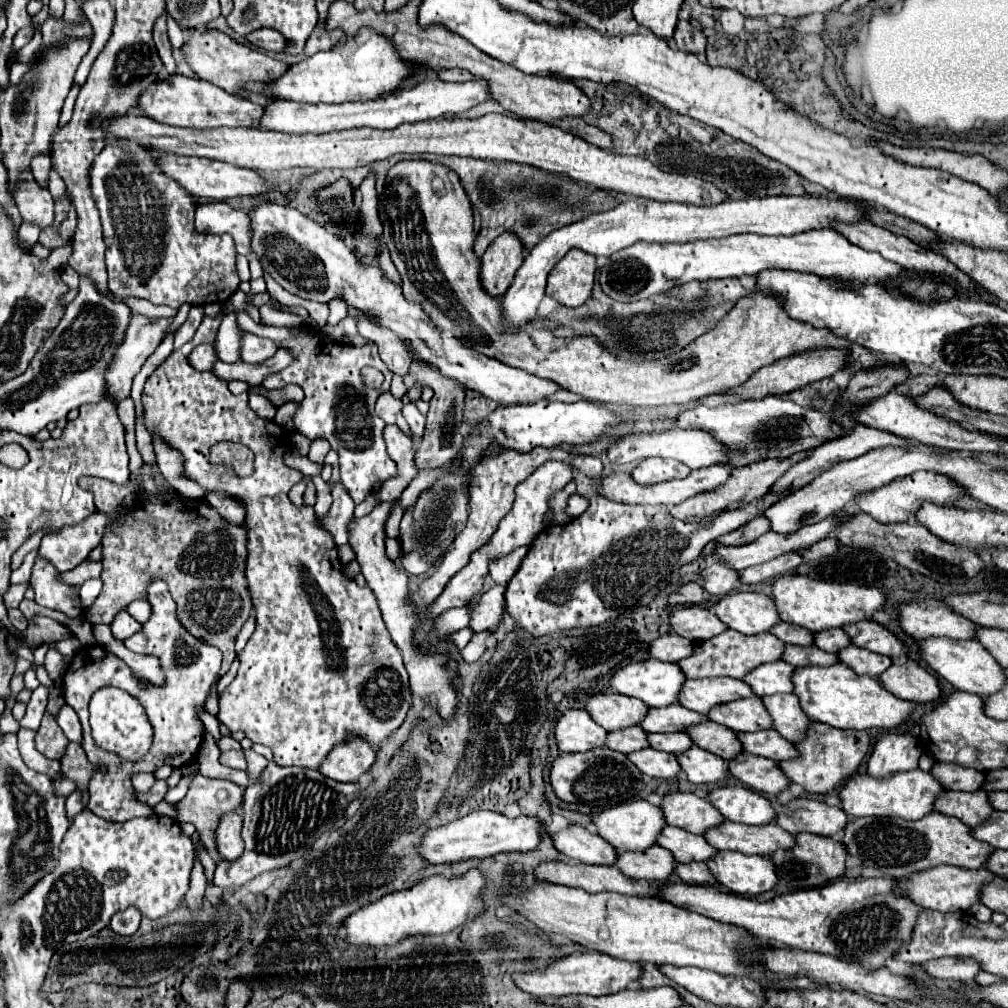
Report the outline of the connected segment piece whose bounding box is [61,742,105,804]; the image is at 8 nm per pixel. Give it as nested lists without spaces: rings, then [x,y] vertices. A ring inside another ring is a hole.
[[[71,742],[67,746],[65,756],[61,758],[61,770],[63,770],[63,776],[75,780],[77,788],[85,792],[83,794],[83,802],[87,804],[87,784],[89,784],[89,780],[91,780],[91,776],[93,776],[95,770],[105,772],[105,767],[93,768],[93,764],[87,760],[83,748],[79,744]]]

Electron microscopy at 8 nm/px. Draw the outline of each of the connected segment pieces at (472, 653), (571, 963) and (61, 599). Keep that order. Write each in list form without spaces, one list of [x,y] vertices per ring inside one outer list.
[[[487,630],[487,632],[481,632],[481,634],[475,634],[475,636],[471,638],[471,642],[461,650],[461,658],[463,658],[465,662],[475,662],[475,660],[485,652],[485,644],[487,644],[489,636],[491,636],[489,630]]]
[[[573,952],[543,970],[533,970],[533,972],[525,972],[525,974],[517,972],[511,976],[513,976],[513,982],[517,988],[521,988],[523,992],[529,992],[533,996],[567,996],[567,994],[603,996],[603,994],[619,992],[623,988],[631,988],[631,984],[637,982],[641,976],[641,966],[637,962],[611,958],[611,956],[599,954],[599,952]]]
[[[43,556],[35,558],[29,582],[31,582],[31,588],[35,590],[35,602],[39,602],[43,608],[59,610],[65,614],[67,584],[61,582],[61,572],[57,572],[47,558]]]

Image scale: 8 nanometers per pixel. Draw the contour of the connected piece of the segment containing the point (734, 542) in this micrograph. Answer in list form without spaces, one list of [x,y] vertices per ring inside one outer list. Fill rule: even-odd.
[[[763,516],[743,524],[741,528],[737,528],[735,532],[729,532],[727,536],[719,536],[717,544],[727,544],[727,546],[741,546],[741,544],[749,544],[753,540],[757,540],[759,536],[763,536],[765,532],[769,532],[769,522],[763,520]]]

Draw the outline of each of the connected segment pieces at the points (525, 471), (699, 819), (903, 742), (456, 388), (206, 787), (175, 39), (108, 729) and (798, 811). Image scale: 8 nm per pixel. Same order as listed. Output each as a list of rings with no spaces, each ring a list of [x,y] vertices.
[[[533,448],[531,452],[515,452],[515,450],[503,450],[503,452],[489,452],[483,462],[475,468],[473,478],[471,478],[471,488],[469,488],[469,518],[467,524],[463,528],[463,532],[455,538],[453,546],[447,550],[447,554],[443,556],[441,564],[437,566],[437,570],[425,578],[415,590],[411,590],[411,604],[415,604],[415,608],[423,610],[427,606],[431,606],[431,602],[435,602],[435,598],[443,592],[443,588],[447,586],[447,582],[455,576],[455,572],[463,570],[469,562],[471,552],[479,550],[483,544],[487,544],[487,540],[491,540],[495,526],[499,524],[499,520],[511,510],[513,500],[515,500],[515,486],[525,480],[529,474],[533,474],[533,470],[537,470],[543,462],[547,460],[563,460],[575,468],[579,468],[585,476],[589,478],[597,478],[601,476],[601,460],[599,458],[591,458],[585,454],[575,454],[563,448]]]
[[[685,792],[665,794],[661,802],[661,812],[667,824],[679,826],[691,834],[703,834],[705,830],[715,824],[721,824],[723,820],[723,816],[715,812],[715,808],[711,808],[705,798]]]
[[[885,732],[873,746],[869,756],[869,774],[885,778],[891,772],[913,770],[921,756],[921,746],[917,738],[903,732]]]
[[[417,360],[411,366],[411,372],[405,376],[405,386],[411,388],[415,382],[419,382],[421,386],[429,386],[433,388],[435,396],[431,400],[429,412],[427,412],[427,428],[423,434],[423,440],[419,444],[419,448],[415,450],[415,468],[427,470],[427,468],[437,468],[443,466],[451,460],[451,456],[455,456],[463,444],[463,436],[461,436],[461,424],[463,424],[463,400],[465,400],[465,388],[461,384],[457,384],[455,380],[449,380],[445,376],[441,376],[441,372],[435,368],[427,368],[425,364],[419,364]]]
[[[197,774],[189,784],[187,796],[181,802],[177,802],[177,820],[181,824],[193,822],[201,834],[201,840],[203,840],[207,852],[217,854],[217,850],[215,850],[215,826],[217,826],[221,814],[237,810],[241,806],[241,802],[243,802],[243,790],[238,785],[227,780],[211,779]]]
[[[167,18],[167,28],[169,28],[171,46],[173,46],[175,50],[179,50],[179,48],[185,44],[185,40],[189,40],[189,34],[187,34],[185,30],[181,30],[173,18]]]
[[[101,688],[91,698],[89,712],[91,712],[93,738],[95,738],[97,746],[111,750],[111,752],[119,754],[121,758],[127,758],[133,762],[147,754],[147,750],[151,746],[153,730],[143,712],[143,706],[135,698],[131,698],[127,692],[123,692],[119,688]]]
[[[795,798],[781,808],[775,822],[795,836],[795,832],[811,832],[819,836],[837,836],[849,822],[847,814],[839,808],[829,808],[827,804],[813,798]]]

